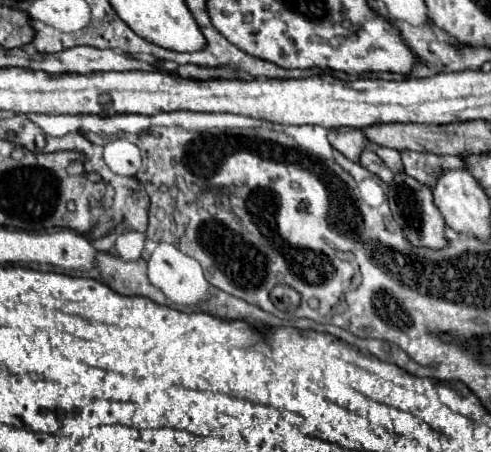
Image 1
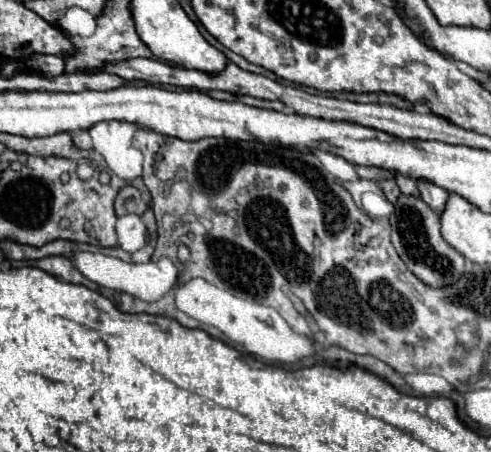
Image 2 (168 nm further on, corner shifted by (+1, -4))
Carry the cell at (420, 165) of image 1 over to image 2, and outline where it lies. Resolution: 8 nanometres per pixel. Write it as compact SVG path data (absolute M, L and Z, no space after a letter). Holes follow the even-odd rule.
M418 179L416 181L416 187L420 191L420 197L436 211L442 211L444 209L444 201L448 199L448 193L444 189L440 189L438 185L430 183L430 181L424 181L424 179Z

